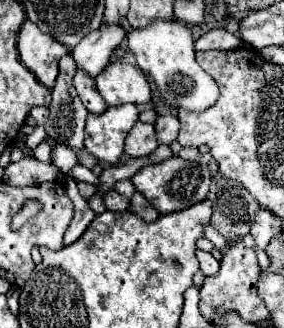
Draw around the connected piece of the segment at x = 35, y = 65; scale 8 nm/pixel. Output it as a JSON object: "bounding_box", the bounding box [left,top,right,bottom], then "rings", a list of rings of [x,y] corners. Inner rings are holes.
{"bounding_box":[17,21,69,87],"rings":[[[25,21],[19,29],[17,51],[21,63],[33,71],[33,75],[45,85],[53,87],[59,73],[59,59],[69,53],[69,47],[61,45],[53,37],[45,35],[35,23]]]}

